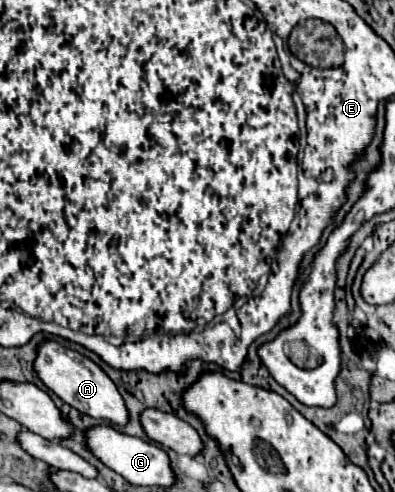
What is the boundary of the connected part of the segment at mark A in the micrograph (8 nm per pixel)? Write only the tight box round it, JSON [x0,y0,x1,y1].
[34,340,128,426]

